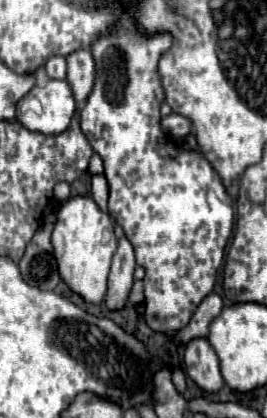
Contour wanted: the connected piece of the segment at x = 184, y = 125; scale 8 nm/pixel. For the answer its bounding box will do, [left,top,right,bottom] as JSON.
[162,114,192,138]

